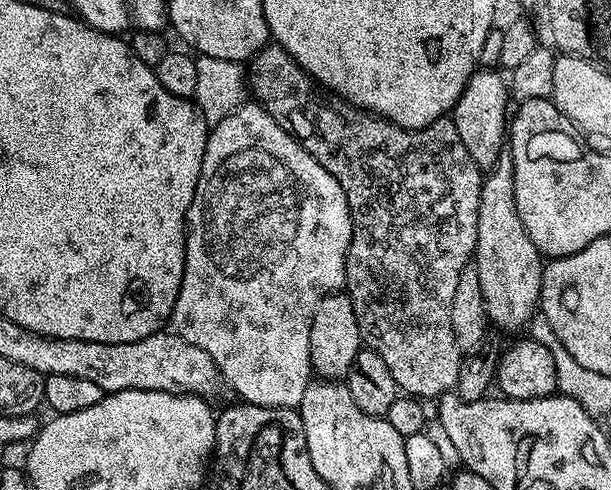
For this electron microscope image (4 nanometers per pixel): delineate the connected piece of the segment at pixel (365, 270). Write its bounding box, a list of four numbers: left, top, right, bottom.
[246,42,482,398]

